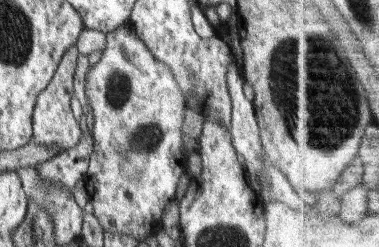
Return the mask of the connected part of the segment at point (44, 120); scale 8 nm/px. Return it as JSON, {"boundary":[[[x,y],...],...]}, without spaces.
{"boundary":[[[71,46],[63,55],[55,75],[49,82],[49,86],[37,97],[33,112],[33,143],[55,146],[55,148],[61,148],[61,151],[68,151],[69,148],[75,146],[81,140],[81,125],[79,120],[75,119],[70,107],[71,97],[74,96],[73,77],[77,59],[77,46]]]}

